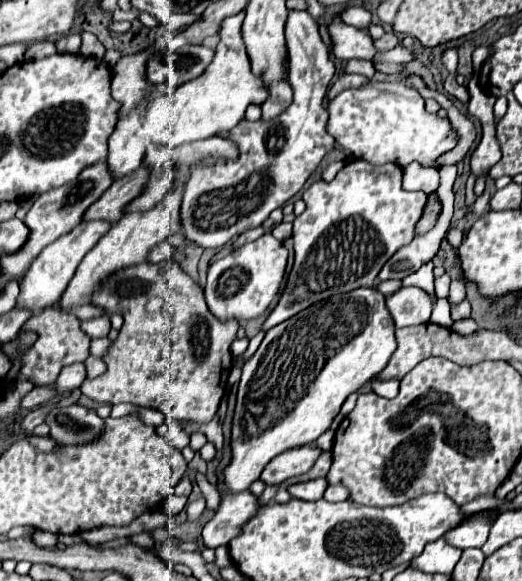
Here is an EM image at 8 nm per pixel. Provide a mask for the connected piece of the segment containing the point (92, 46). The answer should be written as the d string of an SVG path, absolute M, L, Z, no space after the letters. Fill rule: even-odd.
M81 32L81 36L83 36L83 56L91 56L91 58L103 60L105 46L97 40L97 36L93 36L91 32Z

